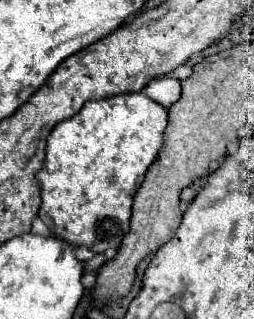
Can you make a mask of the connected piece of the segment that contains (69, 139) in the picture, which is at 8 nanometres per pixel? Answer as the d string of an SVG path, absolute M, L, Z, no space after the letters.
M123 93L123 95L113 95L101 101L89 101L81 107L81 111L71 117L69 121L59 123L47 137L47 157L43 163L43 169L37 173L37 179L41 183L41 207L39 207L39 217L41 221L61 239L65 239L67 243L73 245L85 245L89 247L93 253L105 253L107 249L117 249L123 241L123 237L129 233L129 219L131 219L131 205L133 205L133 195L137 193L137 189L143 183L143 175L149 169L149 163L153 163L153 159L157 157L157 151L161 149L163 143L163 131L165 131L165 123L167 123L167 111L165 107L161 107L159 103L155 103L153 99L149 99L145 93Z

